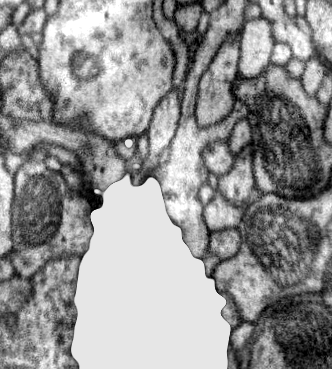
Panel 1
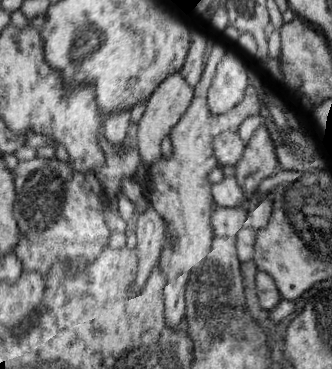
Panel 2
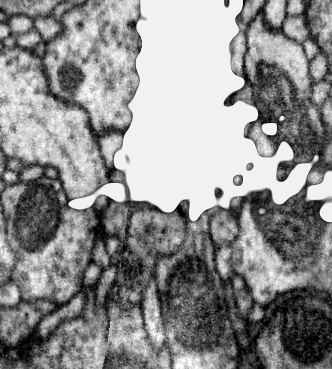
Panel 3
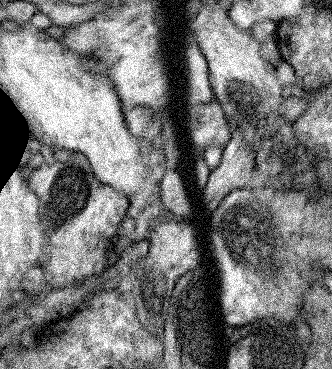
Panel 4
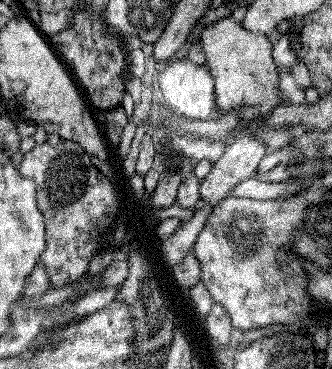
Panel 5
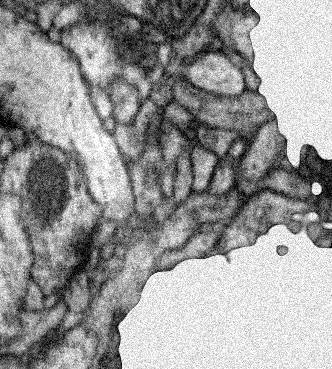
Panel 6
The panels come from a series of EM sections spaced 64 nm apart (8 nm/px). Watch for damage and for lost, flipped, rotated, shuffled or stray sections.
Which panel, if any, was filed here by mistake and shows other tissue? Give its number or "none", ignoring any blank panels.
none

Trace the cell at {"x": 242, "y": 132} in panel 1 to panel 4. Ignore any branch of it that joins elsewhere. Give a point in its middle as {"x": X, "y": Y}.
{"x": 214, "y": 154}

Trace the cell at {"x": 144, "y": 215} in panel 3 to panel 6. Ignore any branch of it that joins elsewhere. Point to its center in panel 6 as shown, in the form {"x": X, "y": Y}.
{"x": 114, "y": 315}

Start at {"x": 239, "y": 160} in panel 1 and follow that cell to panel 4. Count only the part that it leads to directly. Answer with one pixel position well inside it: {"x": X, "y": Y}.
{"x": 237, "y": 169}

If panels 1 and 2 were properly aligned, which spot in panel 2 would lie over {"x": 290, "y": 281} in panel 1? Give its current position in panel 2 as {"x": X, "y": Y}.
{"x": 330, "y": 256}

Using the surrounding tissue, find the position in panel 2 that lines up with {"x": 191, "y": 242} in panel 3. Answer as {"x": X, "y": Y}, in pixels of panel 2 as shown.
{"x": 192, "y": 244}

